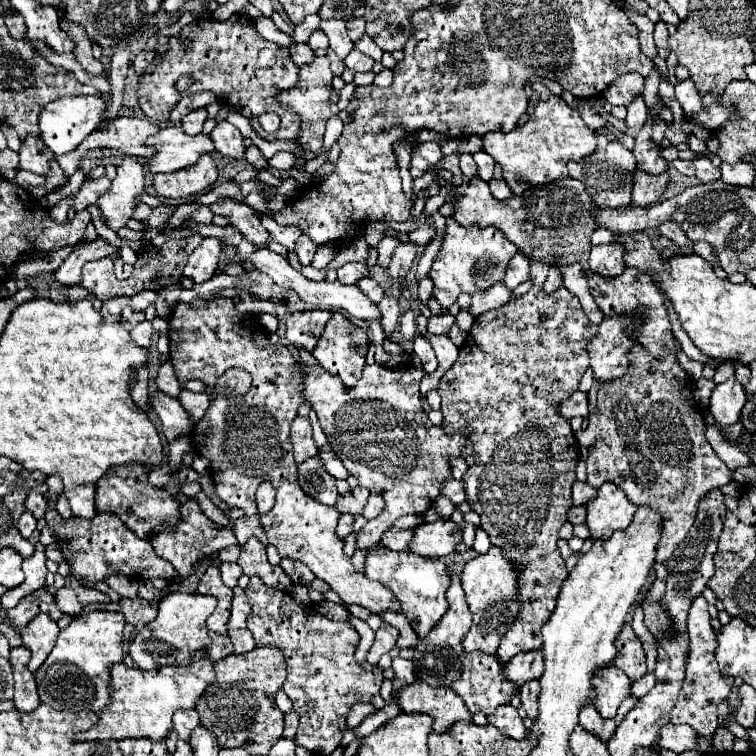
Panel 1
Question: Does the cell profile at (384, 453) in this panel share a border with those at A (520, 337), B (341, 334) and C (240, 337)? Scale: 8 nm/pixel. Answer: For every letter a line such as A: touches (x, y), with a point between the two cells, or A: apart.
A: touches (454, 432)
B: touches (339, 378)
C: touches (302, 381)

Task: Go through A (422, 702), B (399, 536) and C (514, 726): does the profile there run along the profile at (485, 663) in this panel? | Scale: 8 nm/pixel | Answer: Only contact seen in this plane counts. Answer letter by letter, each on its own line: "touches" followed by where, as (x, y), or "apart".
A: touches (461, 698)
B: apart
C: touches (496, 708)

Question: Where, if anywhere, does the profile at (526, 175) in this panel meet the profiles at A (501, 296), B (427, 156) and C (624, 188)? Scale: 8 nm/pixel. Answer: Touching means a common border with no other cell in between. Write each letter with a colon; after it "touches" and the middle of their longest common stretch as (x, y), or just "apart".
A: apart
B: apart
C: touches (579, 161)

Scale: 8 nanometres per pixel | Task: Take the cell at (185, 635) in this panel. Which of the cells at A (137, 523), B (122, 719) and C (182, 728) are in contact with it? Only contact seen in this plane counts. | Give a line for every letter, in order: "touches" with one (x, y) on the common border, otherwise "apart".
A: apart
B: touches (171, 665)
C: apart

